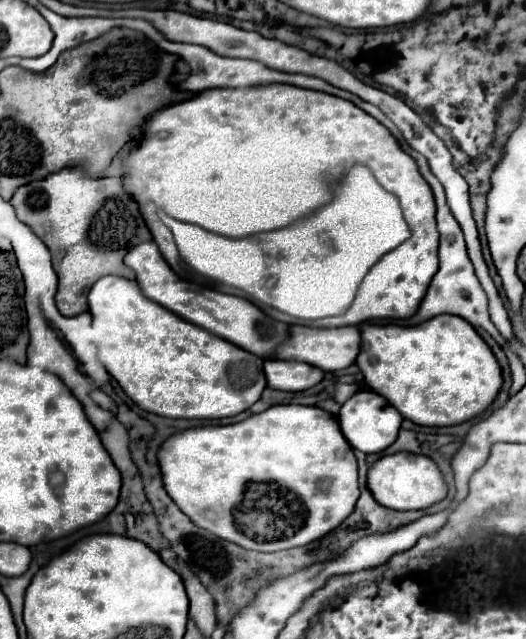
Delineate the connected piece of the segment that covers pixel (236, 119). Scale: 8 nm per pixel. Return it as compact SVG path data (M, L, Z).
M256 85L250 89L204 89L192 99L174 103L154 111L148 121L136 133L134 145L124 159L122 185L138 201L142 217L160 247L166 263L186 281L200 283L196 275L178 255L172 233L156 217L156 209L164 209L170 217L186 223L194 223L226 237L248 237L262 231L280 229L292 221L316 211L332 199L330 183L346 175L352 165L366 165L374 173L376 181L392 195L398 197L404 211L404 219L410 227L410 239L398 249L386 253L364 277L352 307L338 317L304 321L312 327L344 327L360 325L370 319L404 319L418 311L426 289L438 271L438 229L436 229L436 205L430 187L418 173L412 157L402 153L398 141L390 131L374 121L368 113L360 111L354 103L326 95L322 91L308 91L294 85Z

